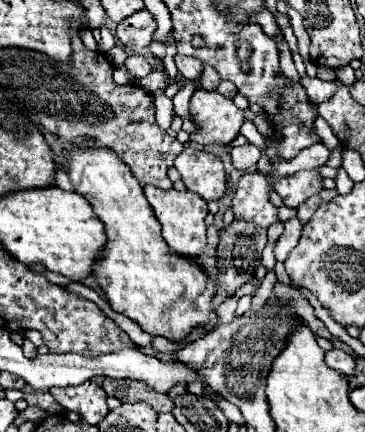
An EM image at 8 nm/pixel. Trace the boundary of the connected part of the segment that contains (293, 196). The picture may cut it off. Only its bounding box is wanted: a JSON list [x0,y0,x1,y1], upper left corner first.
[275,169,323,207]

